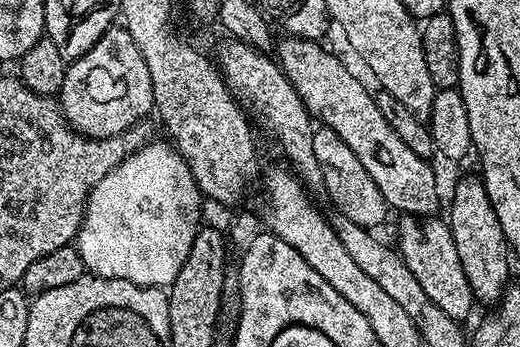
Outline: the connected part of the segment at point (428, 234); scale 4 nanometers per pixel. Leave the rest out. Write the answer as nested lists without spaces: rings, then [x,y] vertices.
[[[402,214],[398,218],[401,220],[397,223],[395,247],[400,251],[407,269],[415,273],[415,281],[419,281],[423,293],[427,293],[427,297],[431,297],[431,301],[447,313],[447,317],[465,321],[475,308],[473,290],[471,285],[467,285],[467,273],[463,273],[463,264],[459,261],[449,224],[444,218],[437,218]]]

